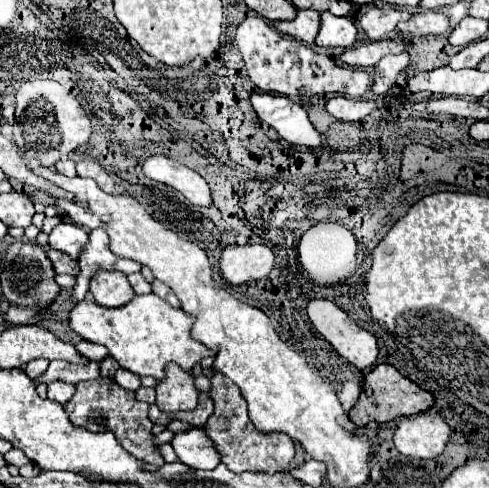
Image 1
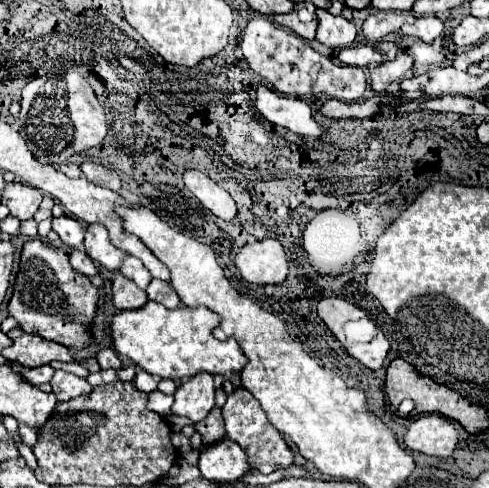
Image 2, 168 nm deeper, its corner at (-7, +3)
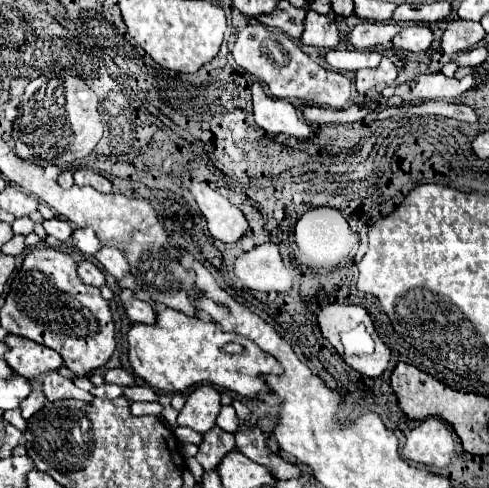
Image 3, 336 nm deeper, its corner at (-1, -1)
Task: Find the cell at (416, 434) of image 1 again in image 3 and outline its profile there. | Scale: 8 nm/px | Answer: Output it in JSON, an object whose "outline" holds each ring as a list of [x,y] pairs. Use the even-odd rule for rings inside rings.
{"outline":[[[426,418],[406,434],[402,454],[418,464],[444,468],[450,464],[454,452],[452,430],[440,418]]]}

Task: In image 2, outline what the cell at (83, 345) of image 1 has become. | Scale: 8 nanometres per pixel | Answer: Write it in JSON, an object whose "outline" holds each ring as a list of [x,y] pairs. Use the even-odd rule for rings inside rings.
{"outline":[[[112,348],[100,350],[100,354],[98,354],[96,360],[98,360],[98,364],[102,366],[102,370],[108,370],[108,368],[120,370],[120,368],[122,368],[122,360],[120,360],[120,356],[118,356]]]}

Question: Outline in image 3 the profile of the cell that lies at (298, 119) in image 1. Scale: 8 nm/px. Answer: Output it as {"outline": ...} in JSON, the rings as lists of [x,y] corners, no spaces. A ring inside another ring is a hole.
{"outline":[[[256,82],[252,84],[252,112],[260,128],[270,134],[288,134],[294,138],[308,138],[310,126],[298,118],[296,108],[288,100],[270,98],[264,94],[264,88]]]}

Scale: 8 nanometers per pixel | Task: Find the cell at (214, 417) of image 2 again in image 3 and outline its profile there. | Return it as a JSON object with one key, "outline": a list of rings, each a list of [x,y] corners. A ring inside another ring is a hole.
{"outline":[[[214,426],[204,434],[196,460],[202,464],[204,470],[214,470],[224,454],[228,454],[230,450],[234,450],[234,436],[230,432],[224,432],[220,426]]]}

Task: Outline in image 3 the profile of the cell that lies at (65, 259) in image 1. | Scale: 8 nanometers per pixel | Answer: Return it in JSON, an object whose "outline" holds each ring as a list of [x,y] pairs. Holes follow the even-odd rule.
{"outline":[[[82,260],[78,262],[78,276],[92,286],[102,286],[104,284],[104,274],[94,266],[94,262],[90,260]]]}

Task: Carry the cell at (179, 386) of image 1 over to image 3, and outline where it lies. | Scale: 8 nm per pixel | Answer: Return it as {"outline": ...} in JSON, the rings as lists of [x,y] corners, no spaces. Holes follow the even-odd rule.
{"outline":[[[198,386],[194,392],[190,392],[184,408],[178,412],[178,426],[188,426],[204,434],[216,424],[220,406],[220,394],[212,386]]]}

